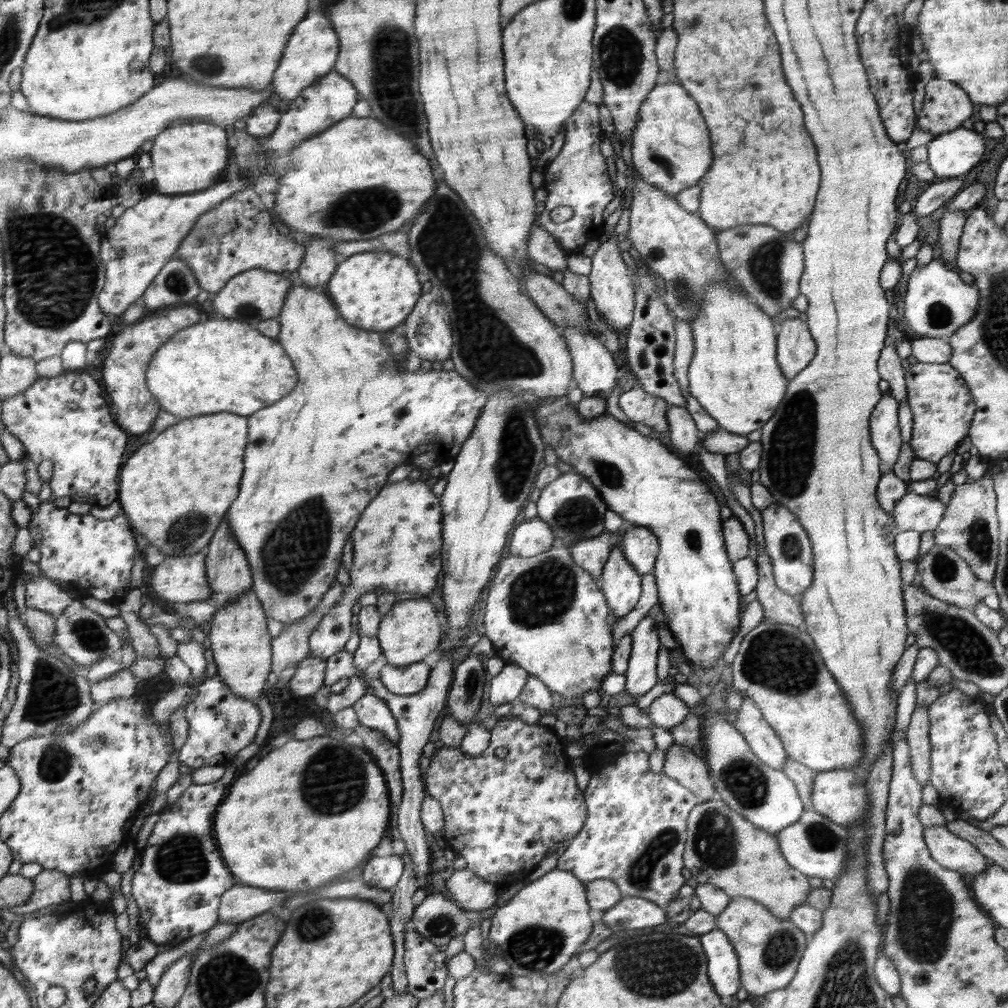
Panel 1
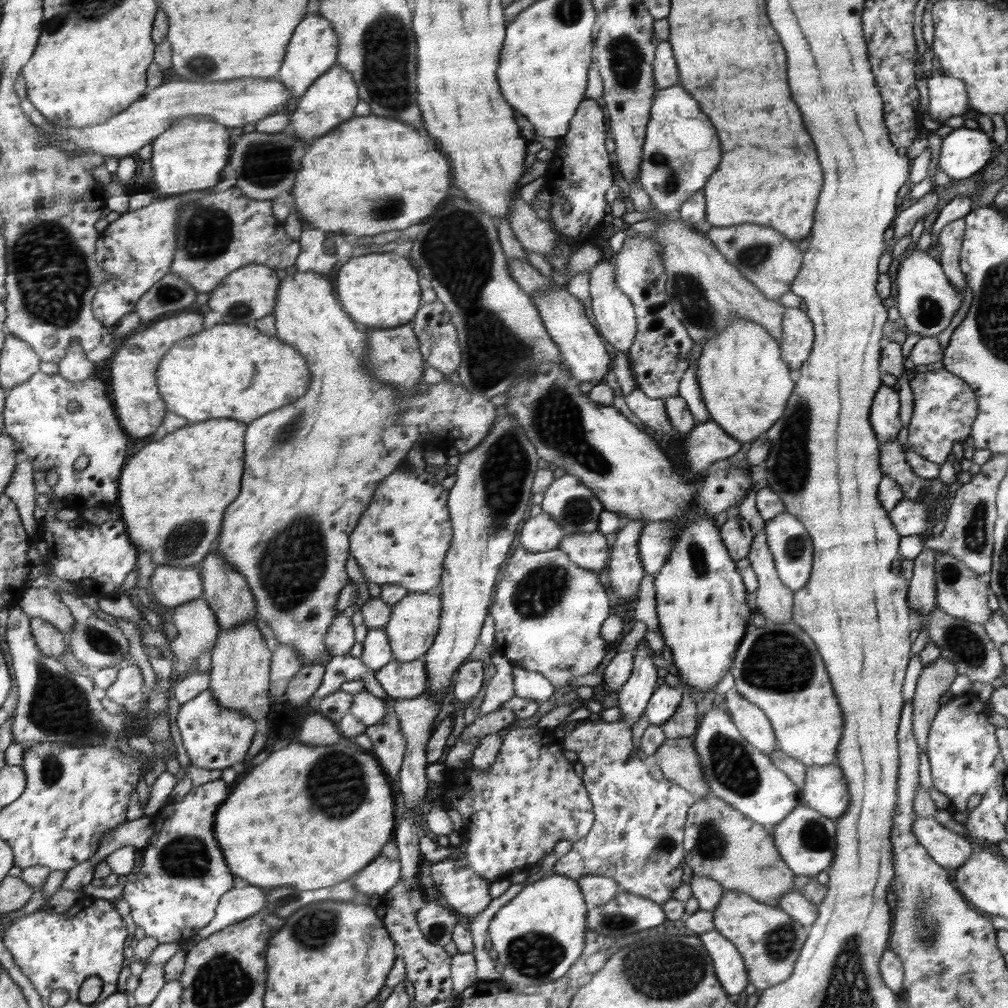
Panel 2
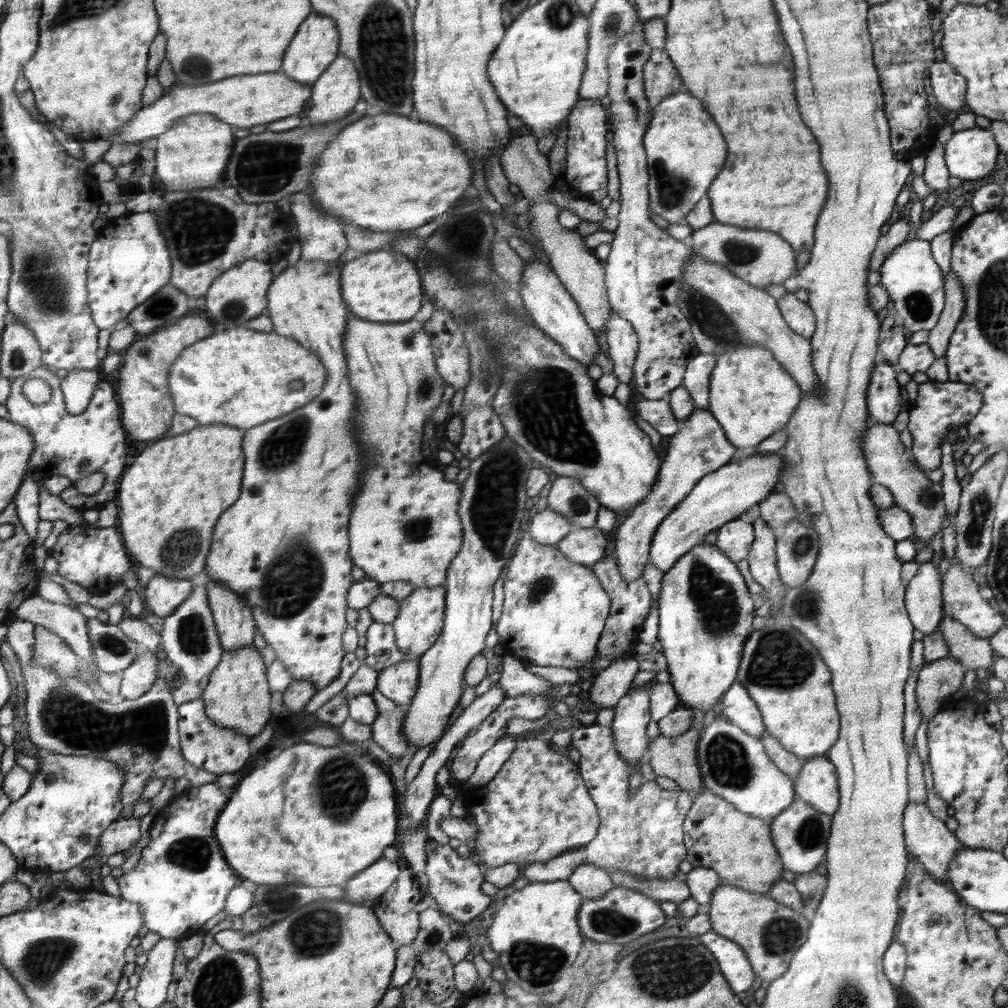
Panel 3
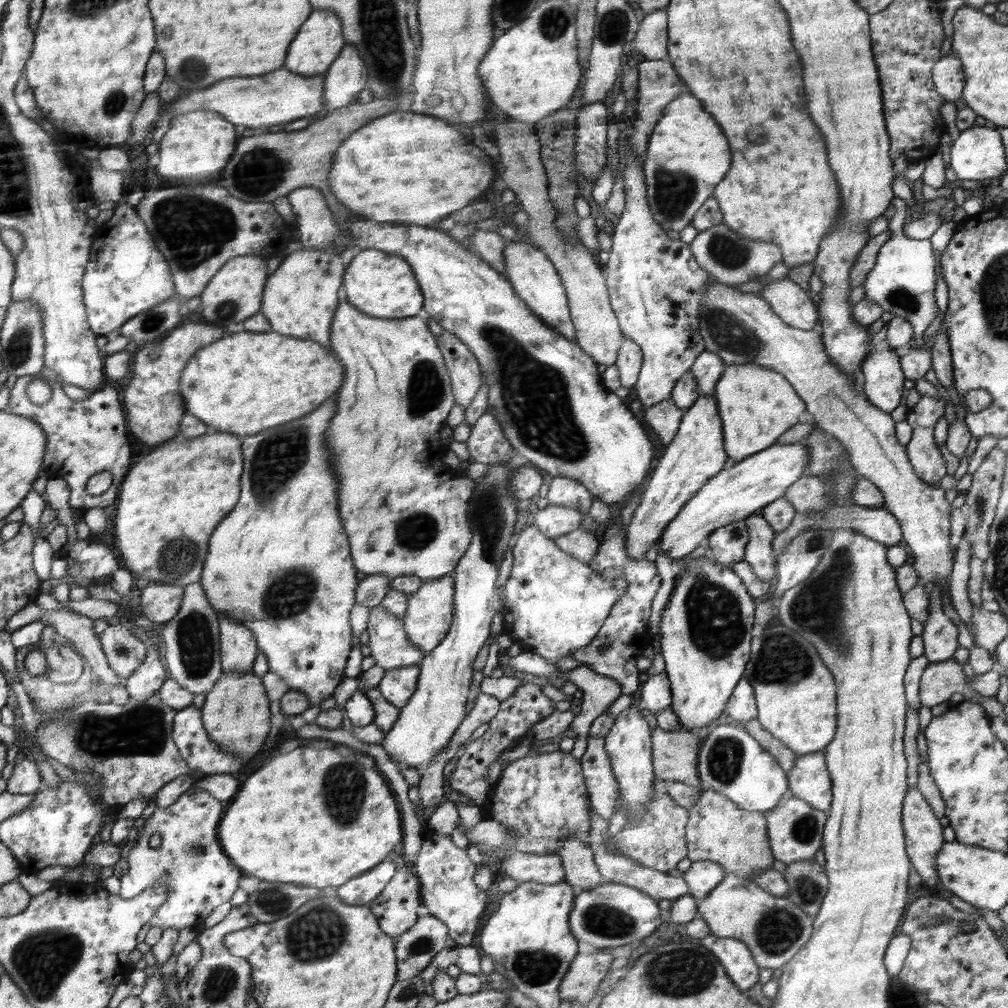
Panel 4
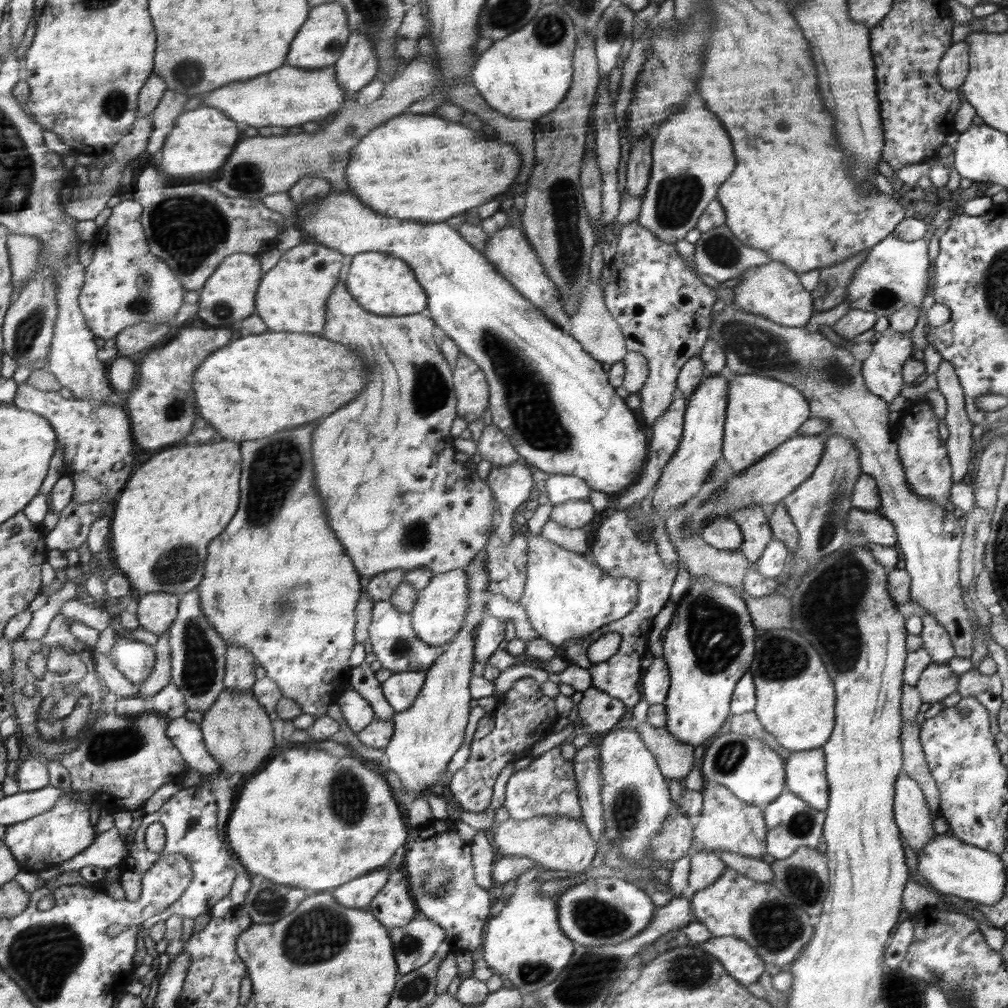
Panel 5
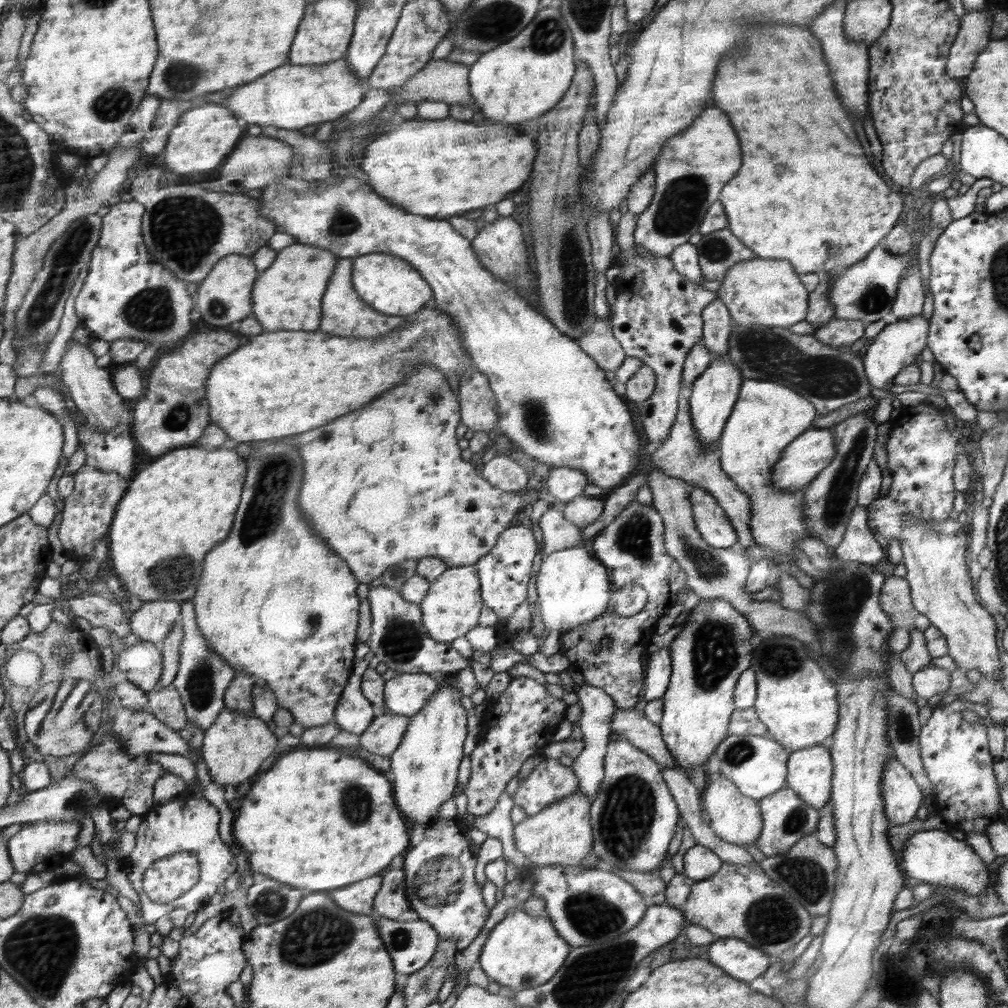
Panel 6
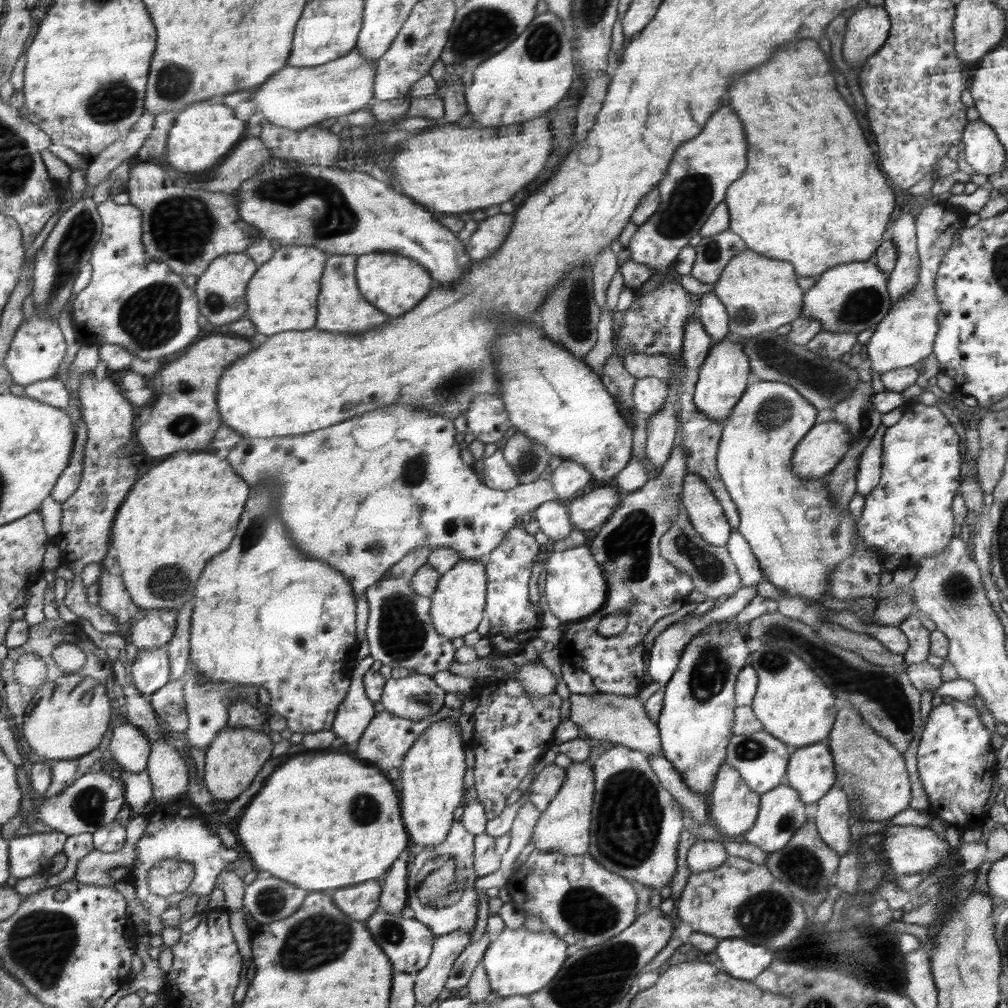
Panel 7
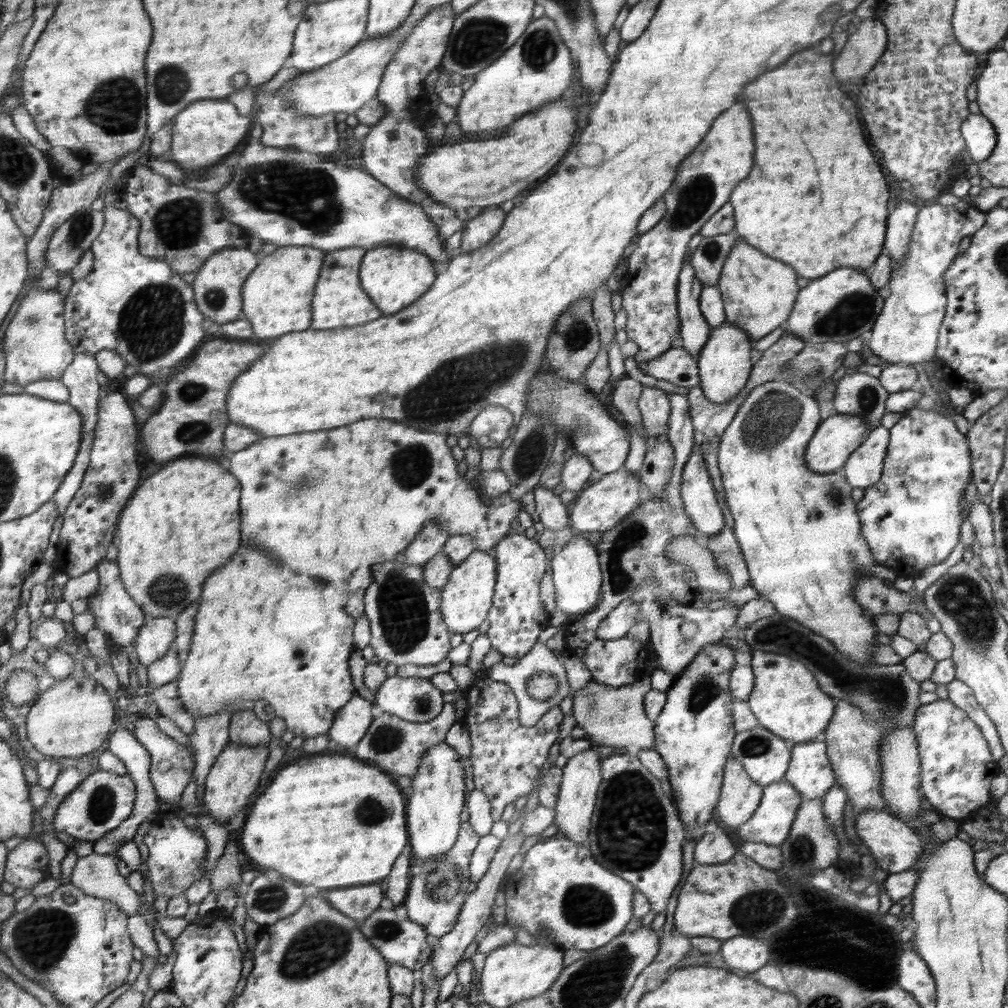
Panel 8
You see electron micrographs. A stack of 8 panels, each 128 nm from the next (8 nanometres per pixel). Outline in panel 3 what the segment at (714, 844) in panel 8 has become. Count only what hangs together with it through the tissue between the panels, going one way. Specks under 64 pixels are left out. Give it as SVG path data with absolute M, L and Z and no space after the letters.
M693 868L686 876L685 883L690 889L690 897L698 902L698 913L707 913L710 902L713 902L713 893L722 885L722 880L714 870L708 868Z

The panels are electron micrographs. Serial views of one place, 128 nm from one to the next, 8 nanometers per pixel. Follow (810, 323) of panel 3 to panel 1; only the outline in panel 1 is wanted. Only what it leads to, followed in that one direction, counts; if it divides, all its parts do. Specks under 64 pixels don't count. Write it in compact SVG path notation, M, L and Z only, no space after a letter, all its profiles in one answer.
M800 318L786 319L778 327L777 360L782 374L791 381L806 369L815 357L816 343L808 322Z

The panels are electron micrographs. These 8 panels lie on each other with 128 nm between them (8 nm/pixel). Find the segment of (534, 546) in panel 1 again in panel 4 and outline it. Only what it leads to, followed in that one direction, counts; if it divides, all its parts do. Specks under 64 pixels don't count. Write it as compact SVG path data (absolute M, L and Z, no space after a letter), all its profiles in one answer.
M548 505L540 509L533 518L534 524L541 534L552 540L579 529L584 519L577 510L567 507Z

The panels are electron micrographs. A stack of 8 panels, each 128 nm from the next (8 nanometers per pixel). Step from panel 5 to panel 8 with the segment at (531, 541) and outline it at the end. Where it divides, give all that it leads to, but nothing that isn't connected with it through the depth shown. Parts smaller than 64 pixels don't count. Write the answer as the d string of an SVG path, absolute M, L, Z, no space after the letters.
M575 536L570 540L561 552L549 558L549 575L554 583L556 592L556 606L558 610L566 612L575 618L582 613L588 613L590 609L596 608L601 600L601 568L595 546L589 541Z

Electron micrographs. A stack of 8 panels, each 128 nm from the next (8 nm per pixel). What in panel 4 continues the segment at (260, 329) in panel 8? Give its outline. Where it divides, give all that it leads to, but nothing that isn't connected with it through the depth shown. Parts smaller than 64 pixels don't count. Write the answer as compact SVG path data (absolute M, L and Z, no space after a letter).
M301 248L291 254L283 255L283 261L266 282L260 312L267 318L272 331L302 340L312 340L312 342L318 342L320 346L331 348L330 326L340 302L338 288L343 286L342 276L345 276L344 262L338 256L334 256L334 251Z

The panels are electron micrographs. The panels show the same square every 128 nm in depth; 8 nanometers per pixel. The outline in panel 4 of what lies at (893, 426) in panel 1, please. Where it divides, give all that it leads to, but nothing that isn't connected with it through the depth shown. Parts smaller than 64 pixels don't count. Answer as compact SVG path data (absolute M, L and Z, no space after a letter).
M885 343L874 348L874 352L870 354L870 360L866 358L862 362L862 373L864 373L862 393L867 398L870 404L874 404L878 410L882 412L892 412L900 400L902 400L902 382L907 378L904 378L905 374L902 374L902 368L900 368L900 362L898 362L898 356L896 356L896 350L890 348Z

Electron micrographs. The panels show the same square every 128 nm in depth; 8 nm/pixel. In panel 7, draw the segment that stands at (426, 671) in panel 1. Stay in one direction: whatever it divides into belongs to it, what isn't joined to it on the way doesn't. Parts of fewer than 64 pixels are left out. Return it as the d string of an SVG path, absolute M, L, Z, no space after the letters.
M415 673L403 678L390 678L384 684L378 709L402 718L420 720L444 708L445 693L431 675Z

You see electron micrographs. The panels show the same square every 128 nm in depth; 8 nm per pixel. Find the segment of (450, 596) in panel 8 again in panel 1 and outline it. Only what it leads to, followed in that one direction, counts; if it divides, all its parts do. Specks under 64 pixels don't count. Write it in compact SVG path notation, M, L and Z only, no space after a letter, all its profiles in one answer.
M405 599L392 605L388 613L382 616L378 633L375 635L381 643L382 656L388 665L406 666L422 661L440 645L442 632L437 614L428 599Z

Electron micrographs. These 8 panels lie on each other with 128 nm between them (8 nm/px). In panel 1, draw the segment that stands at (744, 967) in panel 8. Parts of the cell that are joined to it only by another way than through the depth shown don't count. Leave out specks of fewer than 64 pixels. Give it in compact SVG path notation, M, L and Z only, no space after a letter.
M715 928L706 934L699 935L701 945L708 956L710 982L714 982L714 990L722 997L736 996L739 991L739 960L736 951L725 931Z

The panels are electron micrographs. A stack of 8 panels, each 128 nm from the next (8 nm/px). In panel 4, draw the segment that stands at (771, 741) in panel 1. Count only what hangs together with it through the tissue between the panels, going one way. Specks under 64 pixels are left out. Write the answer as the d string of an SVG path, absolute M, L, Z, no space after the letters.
M745 676L734 687L734 691L726 703L725 711L730 714L730 718L734 722L742 722L742 724L750 722L752 718L758 718L754 690Z

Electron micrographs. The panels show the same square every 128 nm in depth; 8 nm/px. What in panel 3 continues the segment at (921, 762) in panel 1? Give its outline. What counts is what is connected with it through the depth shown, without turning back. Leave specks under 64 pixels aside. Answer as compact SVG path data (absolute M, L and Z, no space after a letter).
M950 656L924 663L916 681L918 708L924 720L934 718L942 701L960 690L965 672L964 666Z

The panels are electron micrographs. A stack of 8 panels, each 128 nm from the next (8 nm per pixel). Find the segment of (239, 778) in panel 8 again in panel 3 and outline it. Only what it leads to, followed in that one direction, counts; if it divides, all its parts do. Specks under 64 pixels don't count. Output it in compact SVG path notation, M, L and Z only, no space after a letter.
M256 645L224 651L224 658L214 670L203 697L206 708L216 725L238 729L246 735L257 735L266 726L270 714L270 687L266 680L266 663Z

